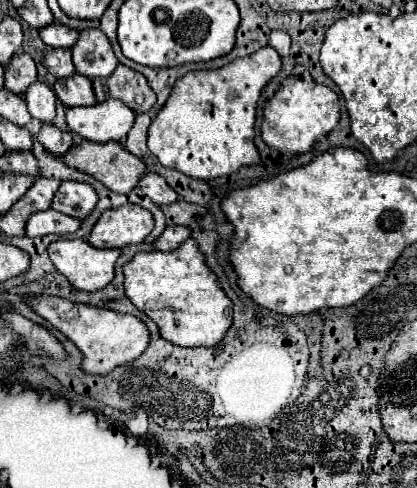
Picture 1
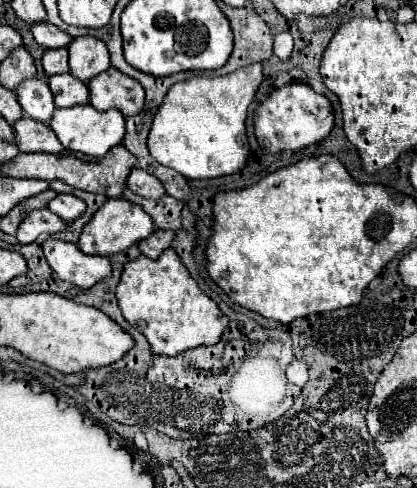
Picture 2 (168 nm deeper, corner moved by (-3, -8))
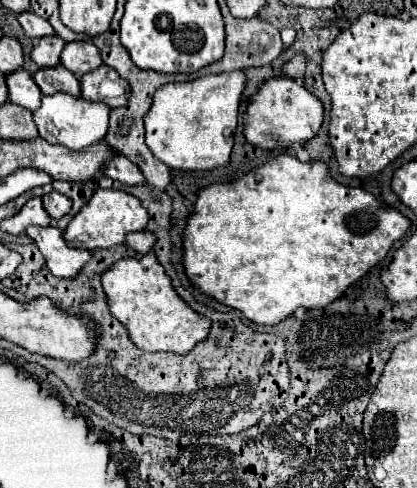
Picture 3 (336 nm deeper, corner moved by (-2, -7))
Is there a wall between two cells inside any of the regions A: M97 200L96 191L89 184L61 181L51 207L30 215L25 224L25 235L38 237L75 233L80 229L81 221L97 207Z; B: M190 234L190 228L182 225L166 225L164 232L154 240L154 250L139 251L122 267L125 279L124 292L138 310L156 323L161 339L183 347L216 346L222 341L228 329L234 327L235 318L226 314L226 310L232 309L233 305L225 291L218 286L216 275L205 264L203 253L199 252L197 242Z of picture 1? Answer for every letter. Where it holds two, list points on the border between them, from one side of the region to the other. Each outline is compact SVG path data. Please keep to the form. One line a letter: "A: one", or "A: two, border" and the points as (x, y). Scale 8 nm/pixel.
A: two, border (50, 207), (66, 213), (81, 220)
B: two, border (190, 237), (168, 251), (154, 249)

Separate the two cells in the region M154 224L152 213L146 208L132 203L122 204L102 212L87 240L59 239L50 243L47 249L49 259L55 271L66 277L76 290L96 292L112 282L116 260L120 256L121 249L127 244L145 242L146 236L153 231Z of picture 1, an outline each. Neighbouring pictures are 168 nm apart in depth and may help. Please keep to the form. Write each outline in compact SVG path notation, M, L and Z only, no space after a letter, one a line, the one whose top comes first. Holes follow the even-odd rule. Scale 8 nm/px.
M126 203L117 208L104 210L98 218L89 234L88 241L93 248L99 249L122 249L127 244L140 244L145 242L146 236L154 229L154 218L152 213L137 204Z
M59 239L48 245L49 259L52 261L55 271L69 280L76 290L83 292L96 292L112 282L115 275L116 260L118 260L121 249L99 249L93 248L86 240Z

